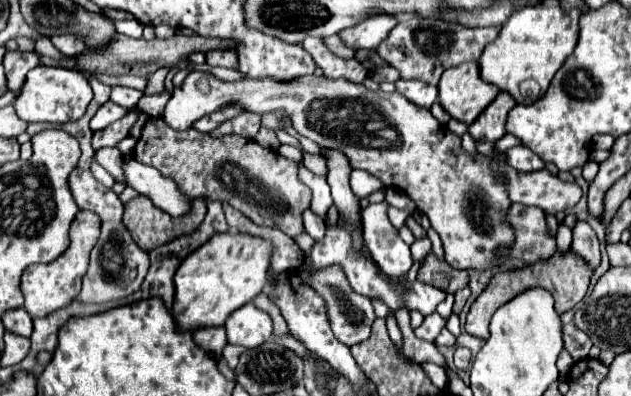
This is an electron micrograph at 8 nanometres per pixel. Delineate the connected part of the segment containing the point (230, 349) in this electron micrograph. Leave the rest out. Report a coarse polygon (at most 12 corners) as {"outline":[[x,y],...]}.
{"outline":[[225,345],[223,357],[235,369],[239,355],[245,349],[237,345]]}

